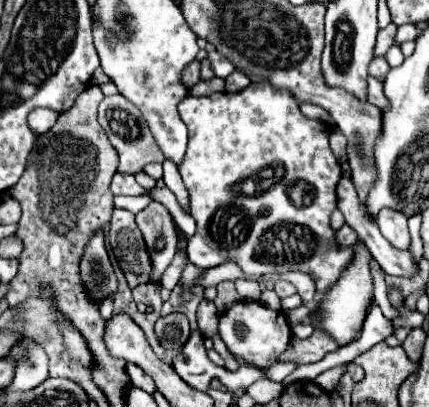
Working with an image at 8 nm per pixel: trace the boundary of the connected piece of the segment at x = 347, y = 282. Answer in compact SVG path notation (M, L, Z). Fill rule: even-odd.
M355 247L353 263L343 271L337 285L333 285L331 291L325 293L323 303L319 305L319 311L321 311L319 327L325 329L339 345L351 343L355 339L355 333L363 325L365 311L367 311L367 305L371 299L373 299L373 283L371 283L371 273L369 273L369 253L367 253L367 249Z

